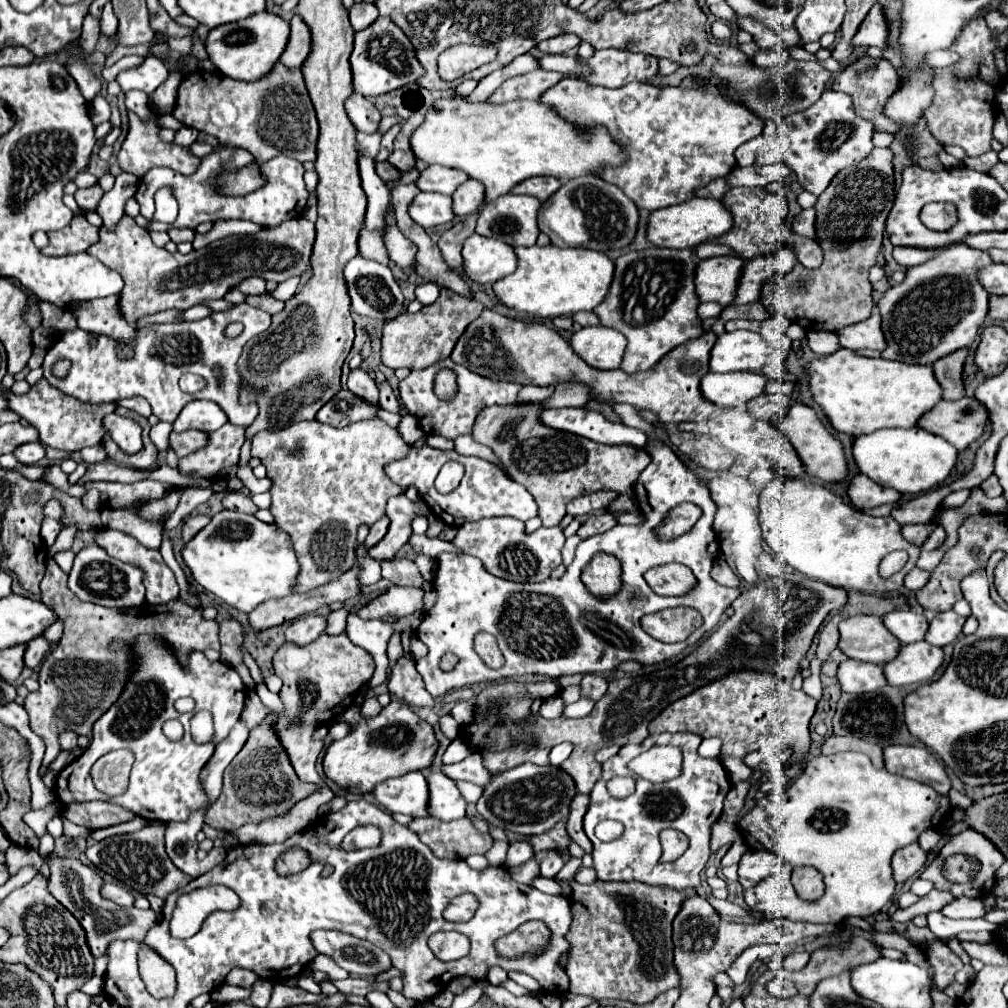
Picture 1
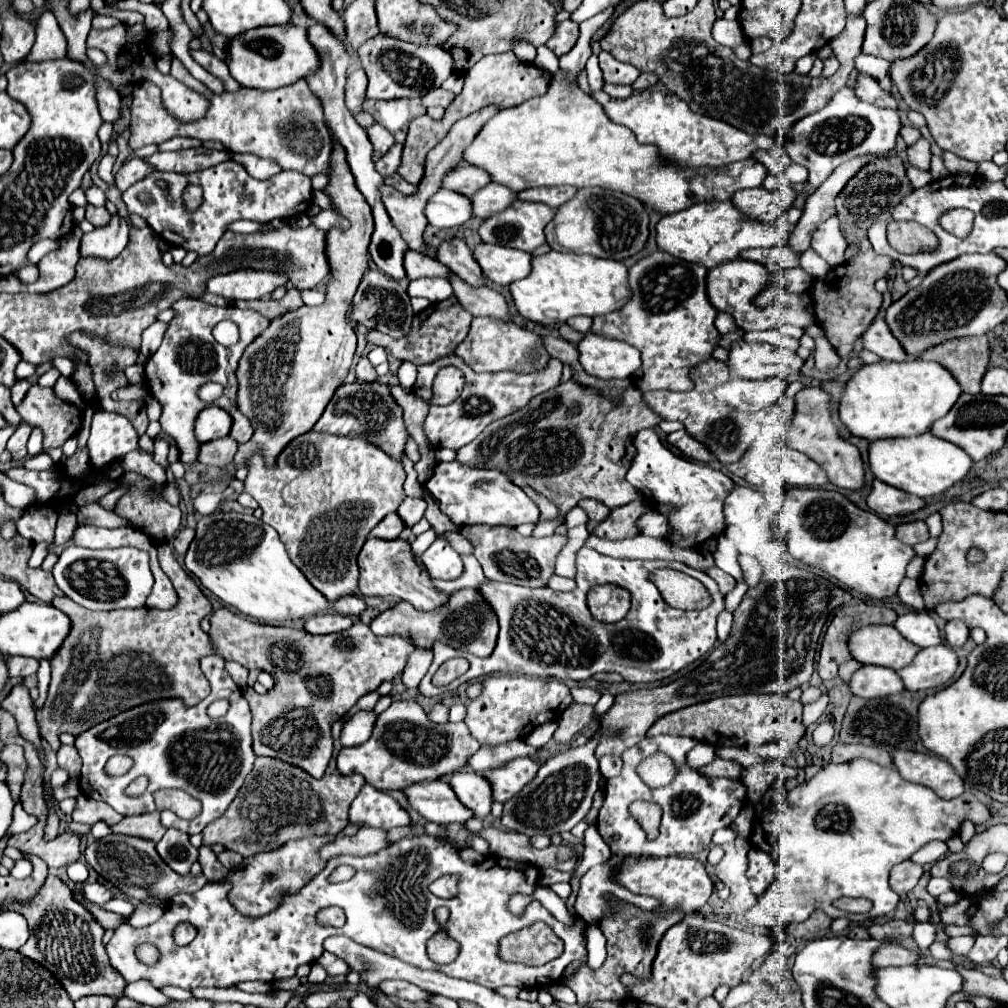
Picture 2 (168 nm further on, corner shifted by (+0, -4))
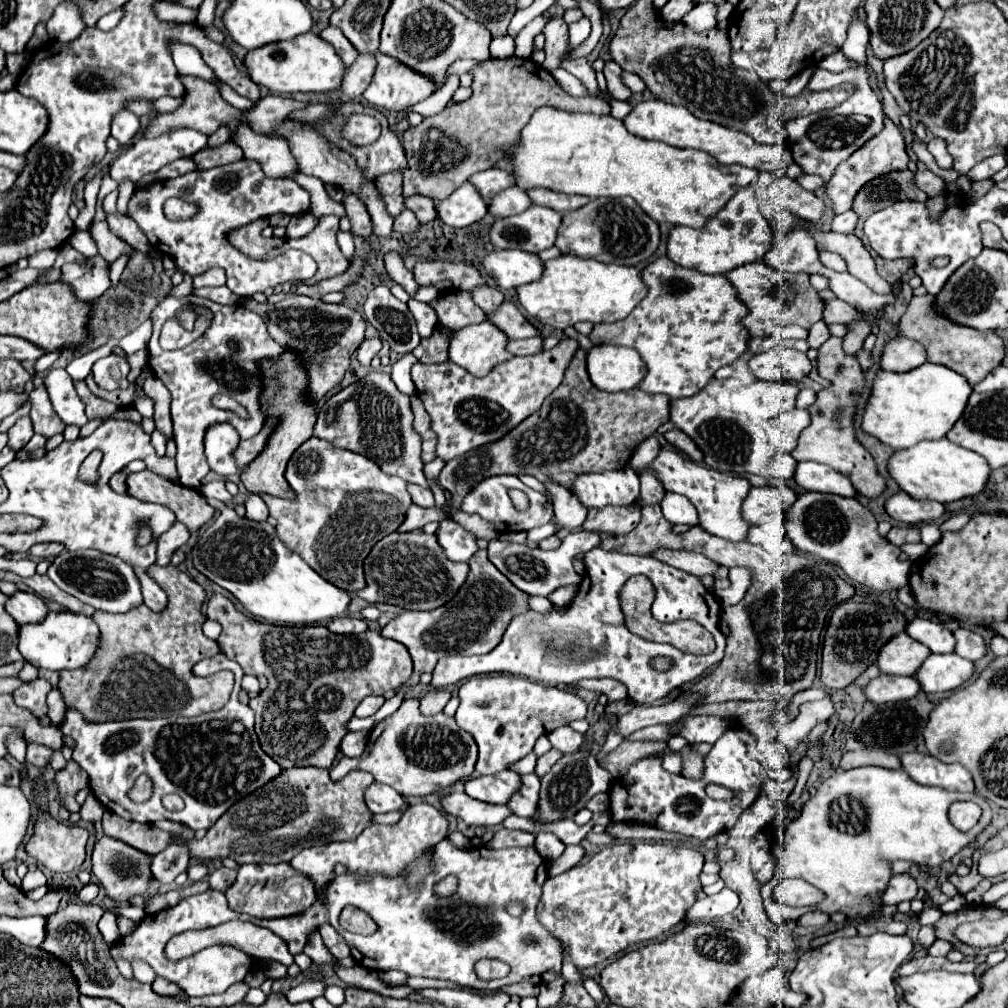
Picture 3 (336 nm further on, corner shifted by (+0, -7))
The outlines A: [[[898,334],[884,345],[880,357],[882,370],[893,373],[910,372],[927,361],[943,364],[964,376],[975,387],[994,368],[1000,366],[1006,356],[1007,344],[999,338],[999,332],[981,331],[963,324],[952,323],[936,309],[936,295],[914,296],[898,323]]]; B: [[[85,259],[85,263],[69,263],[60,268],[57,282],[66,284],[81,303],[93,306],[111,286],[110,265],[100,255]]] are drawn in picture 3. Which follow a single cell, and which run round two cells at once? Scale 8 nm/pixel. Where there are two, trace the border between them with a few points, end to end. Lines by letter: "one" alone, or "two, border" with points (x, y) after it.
A: two, border (897, 335), (909, 337), (917, 341), (926, 350), (926, 358), (928, 360)
B: one

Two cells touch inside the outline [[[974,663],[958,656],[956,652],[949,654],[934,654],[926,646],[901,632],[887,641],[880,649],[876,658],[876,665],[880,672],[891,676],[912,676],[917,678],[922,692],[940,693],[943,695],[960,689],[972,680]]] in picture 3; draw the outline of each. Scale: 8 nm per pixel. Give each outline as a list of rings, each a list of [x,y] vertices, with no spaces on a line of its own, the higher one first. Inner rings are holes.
[[[904,631],[892,637],[880,649],[876,665],[883,674],[914,677],[931,654],[931,650]]]
[[[954,651],[949,654],[932,653],[914,677],[919,681],[922,692],[947,695],[971,682],[973,664]]]

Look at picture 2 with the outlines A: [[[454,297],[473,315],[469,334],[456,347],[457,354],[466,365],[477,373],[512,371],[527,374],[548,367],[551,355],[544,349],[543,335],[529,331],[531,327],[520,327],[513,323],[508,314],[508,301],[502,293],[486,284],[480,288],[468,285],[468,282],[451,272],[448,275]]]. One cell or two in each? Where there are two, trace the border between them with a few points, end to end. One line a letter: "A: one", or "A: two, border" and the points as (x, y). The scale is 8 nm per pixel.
A: two, border (474, 318), (482, 315), (503, 318), (505, 320), (510, 319)

